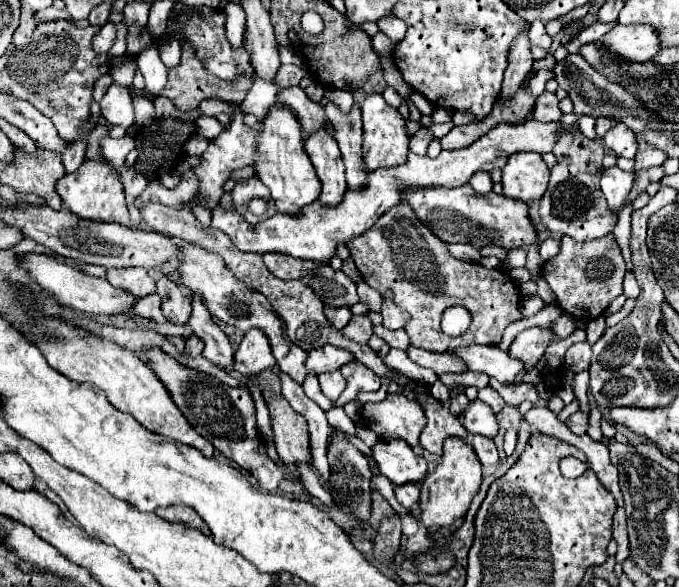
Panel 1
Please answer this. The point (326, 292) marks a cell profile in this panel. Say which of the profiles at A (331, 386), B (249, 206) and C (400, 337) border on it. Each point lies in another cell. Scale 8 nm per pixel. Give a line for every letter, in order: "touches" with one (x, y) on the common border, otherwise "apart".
A: apart
B: apart
C: apart

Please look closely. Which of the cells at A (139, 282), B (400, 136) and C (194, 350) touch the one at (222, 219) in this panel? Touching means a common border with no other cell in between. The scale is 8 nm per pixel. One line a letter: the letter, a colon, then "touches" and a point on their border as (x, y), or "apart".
A: apart
B: touches (391, 167)
C: apart

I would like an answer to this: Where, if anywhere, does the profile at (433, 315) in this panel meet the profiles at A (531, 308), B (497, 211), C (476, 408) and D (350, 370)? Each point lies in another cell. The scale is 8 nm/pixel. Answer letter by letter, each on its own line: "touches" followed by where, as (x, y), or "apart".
A: touches (520, 310)
B: touches (424, 223)
C: apart
D: apart

